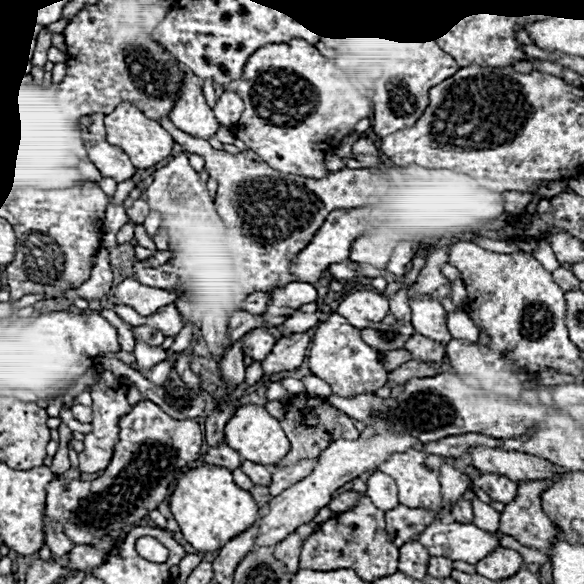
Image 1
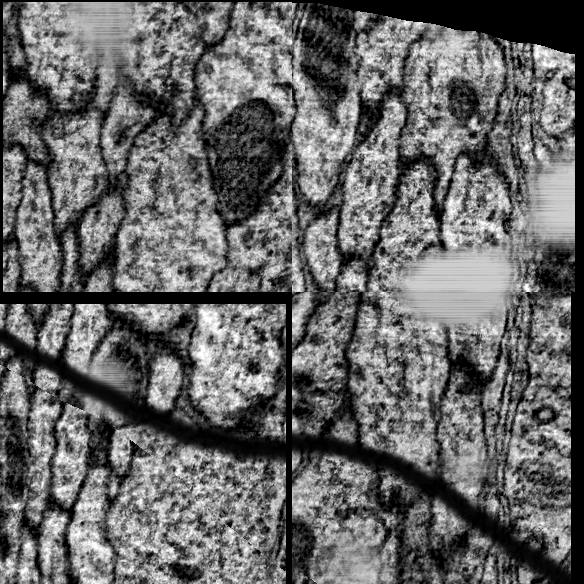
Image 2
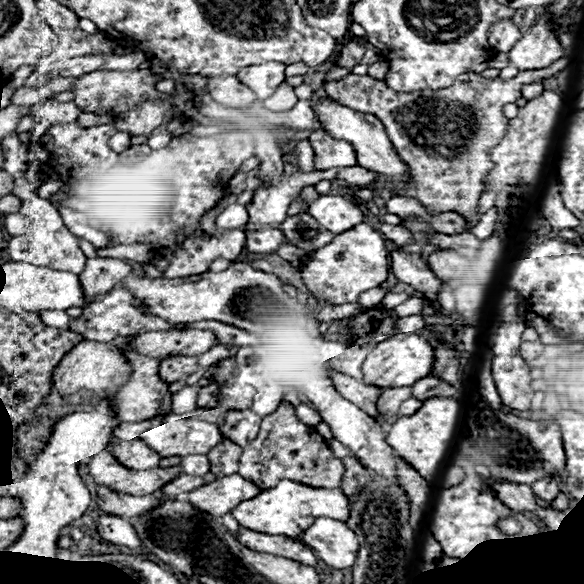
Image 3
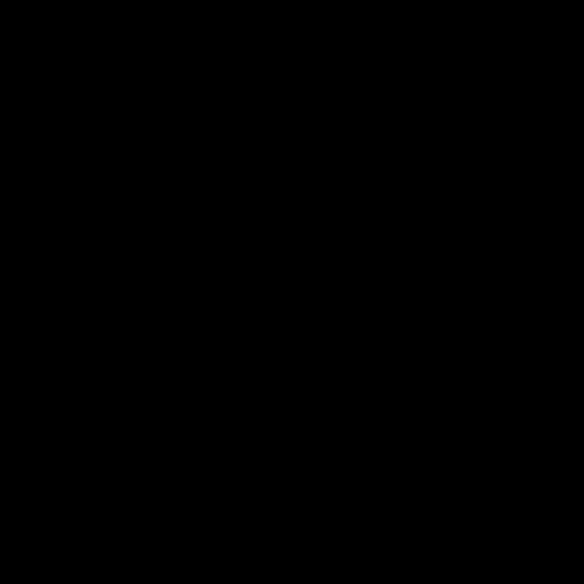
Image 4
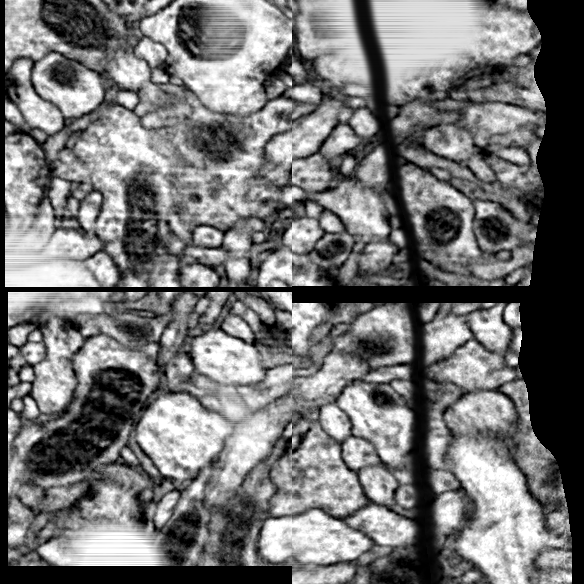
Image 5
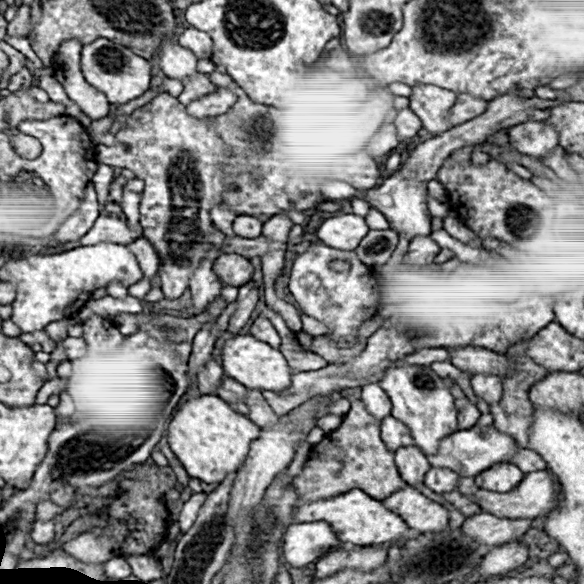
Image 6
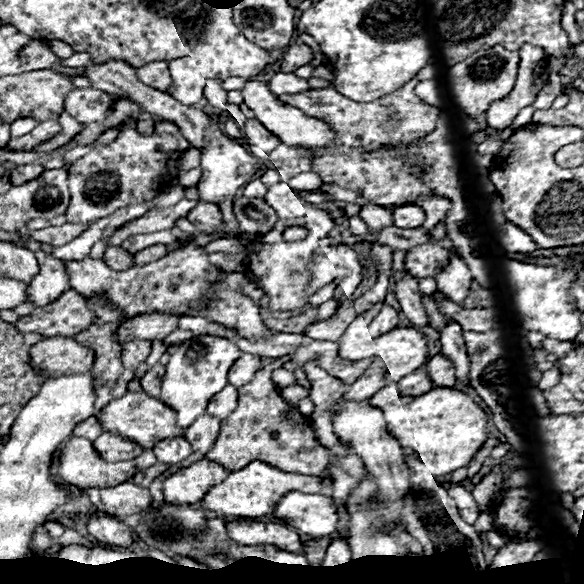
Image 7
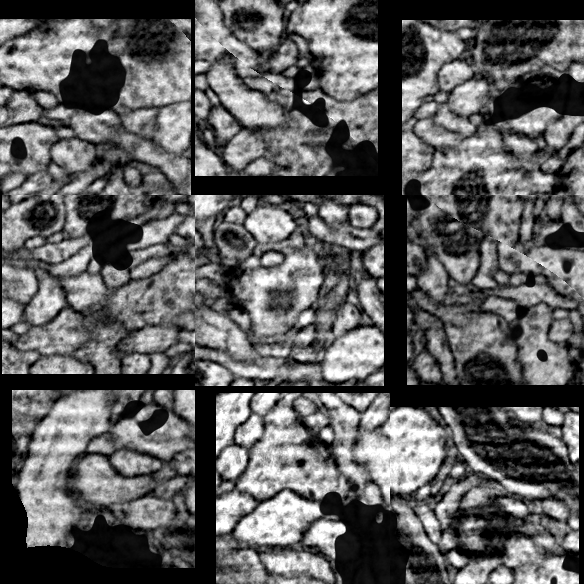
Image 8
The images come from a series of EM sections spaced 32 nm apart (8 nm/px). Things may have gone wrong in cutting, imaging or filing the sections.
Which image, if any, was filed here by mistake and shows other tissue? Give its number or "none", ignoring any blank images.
2

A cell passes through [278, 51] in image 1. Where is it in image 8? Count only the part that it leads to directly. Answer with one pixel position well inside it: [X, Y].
[358, 24]

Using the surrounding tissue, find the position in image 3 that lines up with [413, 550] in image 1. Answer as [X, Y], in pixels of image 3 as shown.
[227, 452]

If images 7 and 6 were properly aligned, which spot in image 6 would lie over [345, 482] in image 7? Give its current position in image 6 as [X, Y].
[279, 512]

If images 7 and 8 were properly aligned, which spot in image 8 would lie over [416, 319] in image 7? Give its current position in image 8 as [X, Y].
[378, 318]

